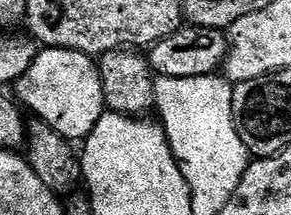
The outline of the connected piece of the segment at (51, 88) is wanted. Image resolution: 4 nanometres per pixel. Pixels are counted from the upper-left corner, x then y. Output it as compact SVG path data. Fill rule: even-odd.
M55 46L39 49L36 60L32 60L32 68L28 68L28 72L24 72L16 79L17 86L17 101L27 111L30 109L37 121L47 122L53 130L60 132L60 136L71 140L84 140L88 137L92 128L96 128L96 124L108 110L99 63L91 55L84 52L65 50Z

